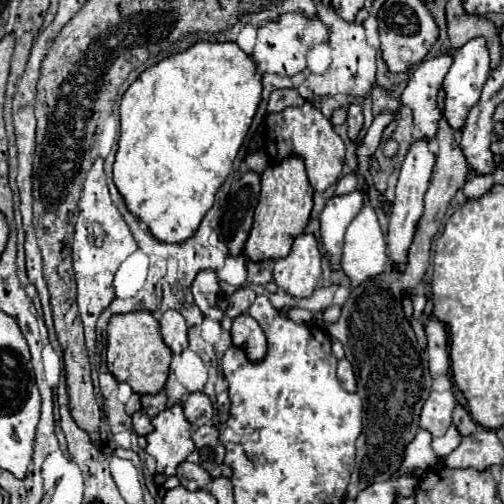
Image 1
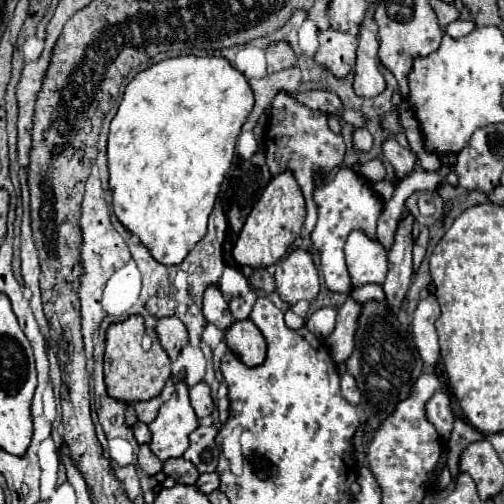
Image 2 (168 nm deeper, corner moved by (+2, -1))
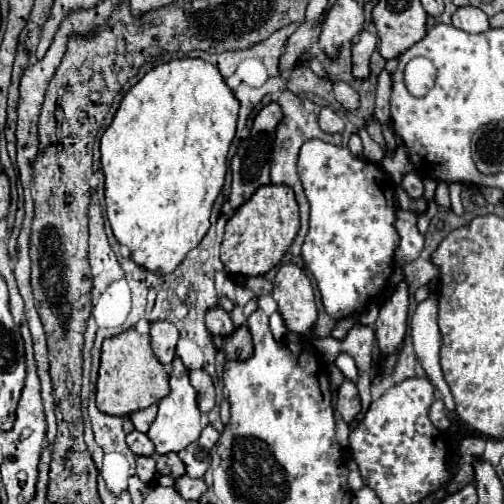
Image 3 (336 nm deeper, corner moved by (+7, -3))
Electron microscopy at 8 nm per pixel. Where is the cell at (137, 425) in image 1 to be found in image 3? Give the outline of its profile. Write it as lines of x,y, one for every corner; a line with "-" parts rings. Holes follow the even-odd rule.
132,431
130,435
126,435
126,443
134,455
142,455
142,457
154,457
156,455
154,443
140,431

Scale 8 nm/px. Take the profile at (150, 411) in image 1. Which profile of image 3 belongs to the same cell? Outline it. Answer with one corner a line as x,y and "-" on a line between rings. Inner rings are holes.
150,405
150,407
146,407
142,411
136,411
136,413
130,415
136,431
140,431
140,433
148,433
150,423
154,421
154,417
156,417
156,405

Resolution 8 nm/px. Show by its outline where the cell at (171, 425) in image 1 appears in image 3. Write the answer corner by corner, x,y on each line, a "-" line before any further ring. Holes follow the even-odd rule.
174,357
172,361
172,373
170,373
170,393
158,403
158,417
154,419
154,423
150,425
148,437
156,447
158,455
164,453
178,453
184,447
188,447
190,443
194,443
200,437
202,425
200,425
200,409
198,409
198,399
196,399
196,389
190,383
188,377
188,369
184,367
180,357

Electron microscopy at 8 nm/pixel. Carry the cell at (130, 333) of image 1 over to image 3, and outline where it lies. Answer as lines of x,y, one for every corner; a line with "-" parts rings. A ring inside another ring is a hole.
128,329
102,343
102,363
96,387
96,405
102,413
124,417
158,403
168,391
168,373
150,347
150,335
138,335
136,329

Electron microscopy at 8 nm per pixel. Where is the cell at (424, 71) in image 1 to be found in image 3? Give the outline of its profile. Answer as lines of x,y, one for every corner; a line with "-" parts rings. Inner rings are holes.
458,7
458,11
452,15
452,25
466,33
482,33
490,29
488,15
476,7

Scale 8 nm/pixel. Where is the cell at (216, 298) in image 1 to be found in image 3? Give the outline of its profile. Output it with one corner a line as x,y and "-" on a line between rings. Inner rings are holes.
220,307
210,309
206,313
206,327
216,337
228,337
236,329
234,323
232,323
232,319
230,319
230,315
224,309
220,309

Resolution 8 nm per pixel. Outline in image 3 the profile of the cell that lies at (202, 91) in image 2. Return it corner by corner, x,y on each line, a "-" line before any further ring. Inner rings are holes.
174,59
170,63
154,67
122,99
114,121
110,123
110,127
106,129
106,133
102,135
102,147
100,147
100,151
102,151
102,169
104,169
104,175
106,175
106,207
108,207
106,213
108,213
108,221
112,225
112,233
114,233
116,241
120,245
126,245
130,249
130,257
134,259
136,265
140,265
140,267
144,267
148,271
154,271
158,275
172,273
182,263
182,259
186,257
186,253
190,249
194,249
202,241
202,237
206,235
206,231
210,227
212,205
214,205
214,201
220,195
222,185
224,185
226,155
228,155
230,143
232,143
234,133
236,133
238,107
240,107
240,103
234,97
234,93
228,89
228,85
224,83
220,71
214,65
210,65
210,63
202,61
202,59

